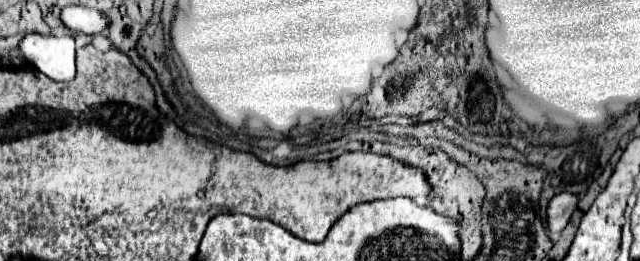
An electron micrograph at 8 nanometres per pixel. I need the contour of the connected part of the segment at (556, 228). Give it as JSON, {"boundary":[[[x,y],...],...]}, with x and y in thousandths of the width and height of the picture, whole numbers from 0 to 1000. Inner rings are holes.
{"boundary":[[[888,736],[869,743],[856,774],[856,797],[853,797],[853,881],[856,881],[856,897],[875,897],[884,874],[891,820],[900,805],[900,774],[903,774],[903,759],[897,743],[888,743]]]}

